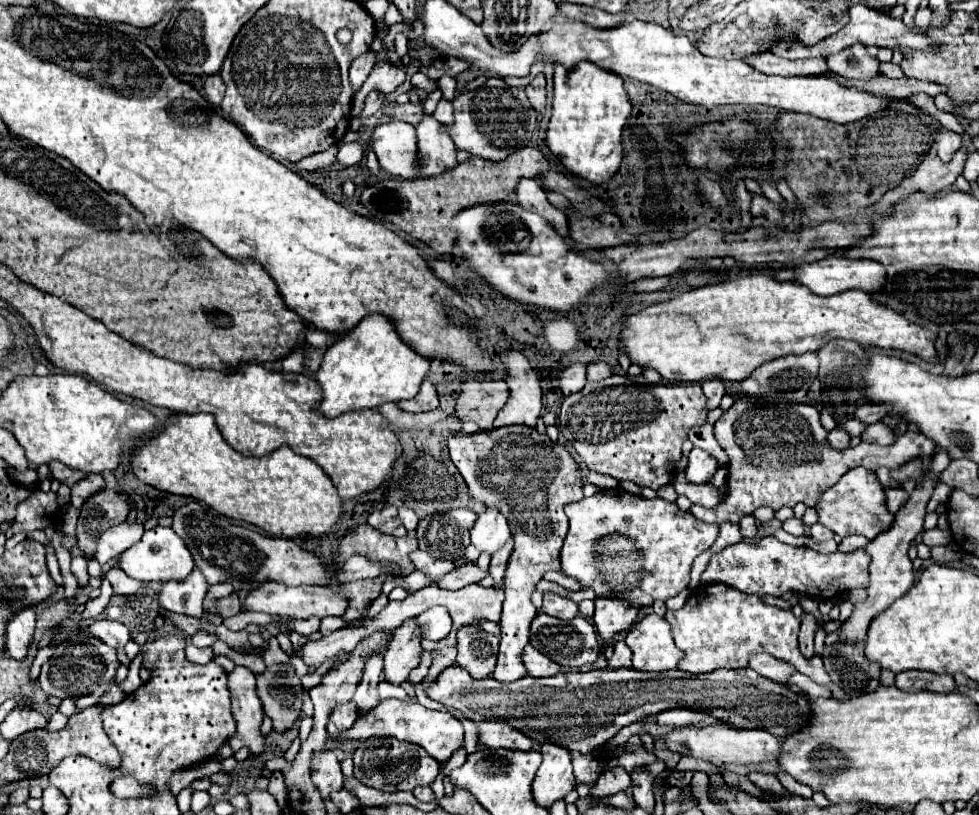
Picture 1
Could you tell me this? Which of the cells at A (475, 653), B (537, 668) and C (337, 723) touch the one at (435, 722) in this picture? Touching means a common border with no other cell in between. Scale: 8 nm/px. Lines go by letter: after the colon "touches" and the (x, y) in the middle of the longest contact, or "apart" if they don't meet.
A: apart
B: apart
C: touches (346, 729)

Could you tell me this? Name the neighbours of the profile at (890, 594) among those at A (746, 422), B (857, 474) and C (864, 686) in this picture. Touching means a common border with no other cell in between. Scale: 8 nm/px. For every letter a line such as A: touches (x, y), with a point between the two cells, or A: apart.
A: touches (932, 454)
B: touches (885, 530)
C: touches (850, 643)

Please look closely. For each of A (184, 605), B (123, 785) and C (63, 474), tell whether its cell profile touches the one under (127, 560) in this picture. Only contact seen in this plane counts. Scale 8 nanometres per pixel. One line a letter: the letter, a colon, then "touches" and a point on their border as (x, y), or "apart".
A: touches (179, 580)
B: apart
C: apart

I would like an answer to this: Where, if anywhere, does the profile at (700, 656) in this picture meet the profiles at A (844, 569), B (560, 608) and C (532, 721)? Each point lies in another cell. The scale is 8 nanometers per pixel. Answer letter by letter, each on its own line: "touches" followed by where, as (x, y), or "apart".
A: touches (731, 587)
B: apart
C: touches (710, 672)

